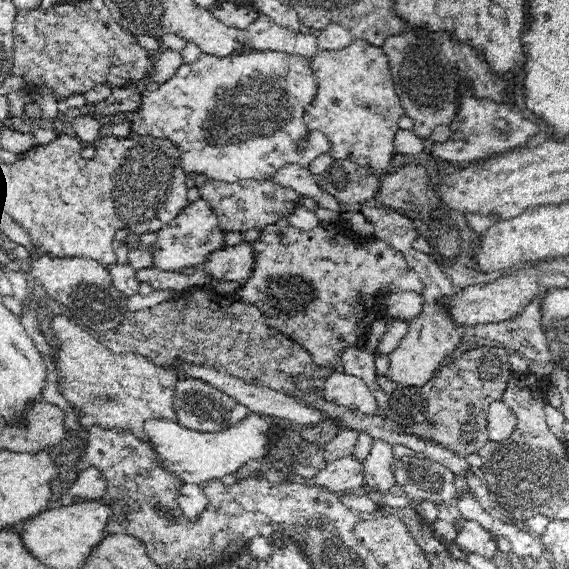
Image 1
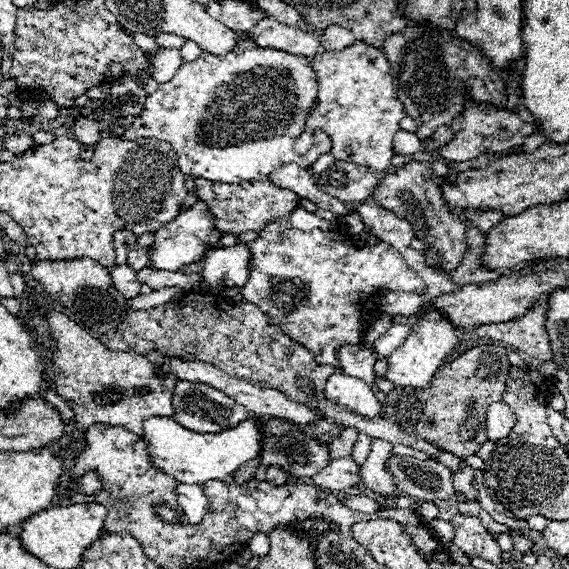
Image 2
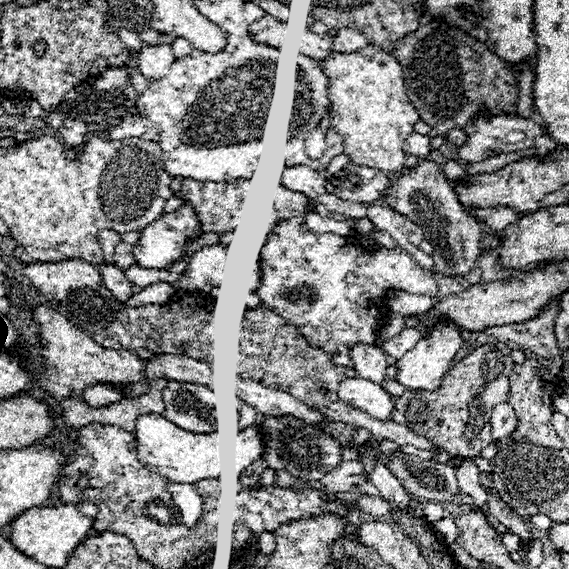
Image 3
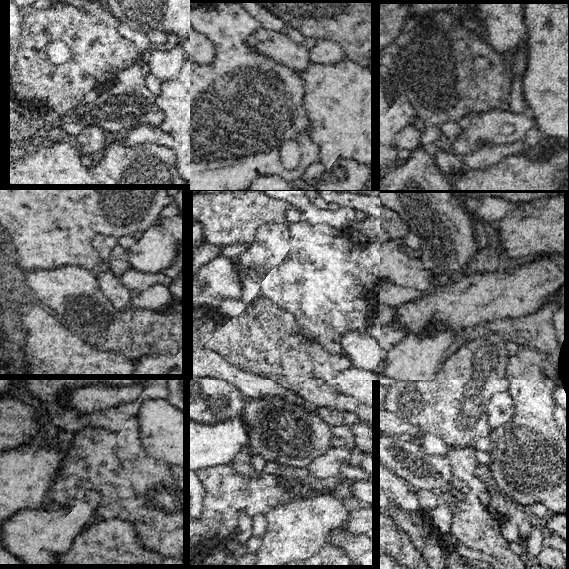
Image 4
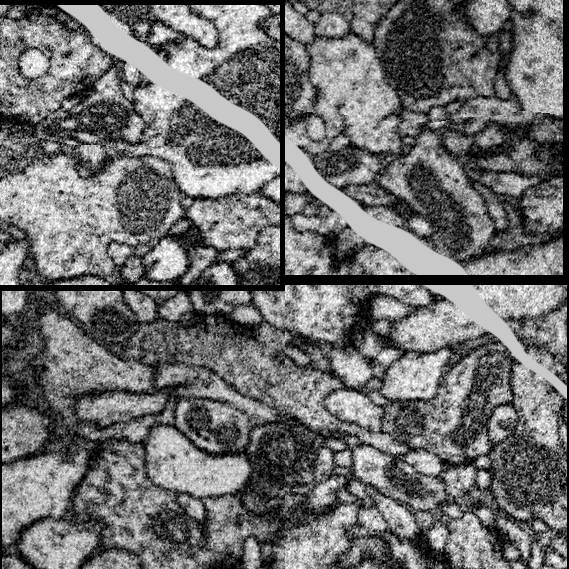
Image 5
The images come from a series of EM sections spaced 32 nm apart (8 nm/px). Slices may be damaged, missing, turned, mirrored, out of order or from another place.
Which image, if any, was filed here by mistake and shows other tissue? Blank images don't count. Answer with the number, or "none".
none

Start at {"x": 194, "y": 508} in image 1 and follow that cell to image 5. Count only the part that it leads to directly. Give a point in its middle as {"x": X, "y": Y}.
{"x": 195, "y": 507}

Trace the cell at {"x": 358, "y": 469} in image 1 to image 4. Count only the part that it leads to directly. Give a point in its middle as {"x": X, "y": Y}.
{"x": 328, "y": 466}

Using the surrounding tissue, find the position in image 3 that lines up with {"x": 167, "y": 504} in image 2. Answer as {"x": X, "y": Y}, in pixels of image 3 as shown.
{"x": 161, "y": 503}

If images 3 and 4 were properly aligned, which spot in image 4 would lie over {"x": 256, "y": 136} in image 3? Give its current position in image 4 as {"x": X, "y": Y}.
{"x": 251, "y": 149}

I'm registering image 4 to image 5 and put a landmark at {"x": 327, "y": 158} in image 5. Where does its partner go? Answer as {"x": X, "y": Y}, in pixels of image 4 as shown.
{"x": 303, "y": 185}

